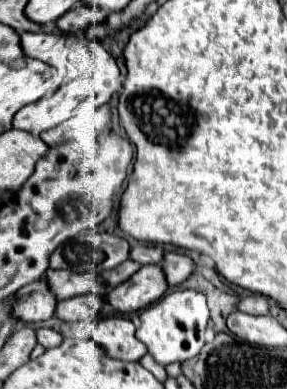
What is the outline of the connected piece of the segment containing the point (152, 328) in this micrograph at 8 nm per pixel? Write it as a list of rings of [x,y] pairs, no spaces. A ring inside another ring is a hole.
[[[174,291],[140,313],[140,327],[136,331],[138,341],[148,347],[148,353],[160,363],[182,363],[194,359],[204,345],[204,331],[208,323],[206,297],[198,291]]]

